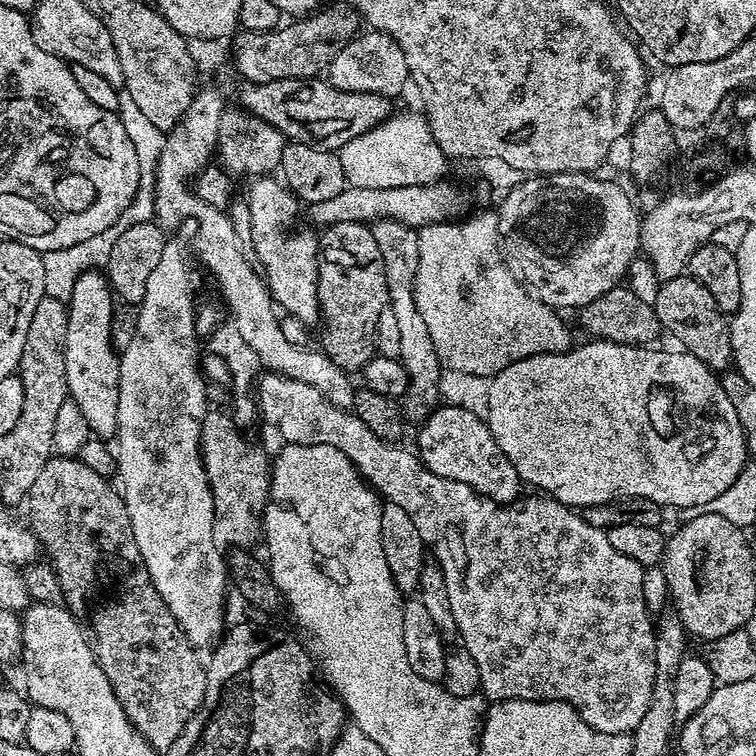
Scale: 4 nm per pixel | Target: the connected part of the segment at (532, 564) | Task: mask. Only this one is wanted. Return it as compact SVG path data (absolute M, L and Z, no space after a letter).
M265 371L263 375L259 377L258 383L254 388L254 395L256 398L256 403L258 405L259 415L262 417L262 420L265 420L272 428L280 428L281 441L290 443L290 444L305 444L306 446L314 446L315 444L321 444L322 446L334 446L338 450L342 450L342 454L346 454L346 458L350 458L350 462L355 466L357 472L364 477L365 481L385 501L393 503L395 505L402 506L406 510L407 516L411 517L411 521L414 522L415 529L421 534L424 539L425 545L430 549L431 555L432 552L434 555L434 563L439 566L442 570L442 578L446 578L446 595L450 597L450 611L454 614L454 622L456 623L456 630L458 633L459 643L464 647L465 650L470 654L470 658L474 658L474 662L478 665L478 674L480 675L480 687L482 689L483 695L487 697L489 701L499 702L502 700L561 700L566 702L570 707L575 708L577 714L584 719L588 725L590 725L594 730L598 730L602 734L631 734L634 732L635 728L638 726L639 722L642 720L642 716L646 714L648 703L651 700L652 687L654 686L655 680L655 638L656 633L654 631L654 620L650 615L650 611L647 608L646 602L643 600L642 594L642 576L644 568L640 566L638 562L633 560L633 558L628 558L626 554L619 553L618 550L610 544L610 538L608 537L607 531L598 526L590 526L590 522L584 520L583 515L579 511L573 510L568 507L567 504L558 502L557 500L552 499L551 496L547 494L532 494L525 504L520 504L521 502L513 502L511 504L495 504L494 501L488 500L485 496L480 496L473 490L470 486L466 486L466 482L458 482L457 480L452 480L448 476L439 476L434 474L425 468L424 463L420 461L419 455L415 451L400 448L404 446L397 446L396 444L388 444L385 440L380 440L378 434L374 434L374 430L370 430L366 426L366 422L362 422L362 418L356 416L355 411L340 408L334 402L330 402L330 398L323 396L318 390L314 390L314 386L310 386L306 382L301 380L295 380L294 378L280 376L276 372Z

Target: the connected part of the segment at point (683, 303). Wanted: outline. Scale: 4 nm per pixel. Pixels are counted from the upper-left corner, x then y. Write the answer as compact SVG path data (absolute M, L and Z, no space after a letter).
M681 274L665 279L659 285L654 307L660 327L677 340L683 351L689 352L694 358L698 358L706 367L720 374L733 367L732 347L730 346L730 334L728 333L729 321L725 313L718 310L718 302L710 295L710 290L702 286L691 274Z

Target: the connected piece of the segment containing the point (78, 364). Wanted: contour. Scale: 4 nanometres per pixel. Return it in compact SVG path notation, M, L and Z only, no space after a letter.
M103 271L81 272L67 298L68 321L64 361L70 399L82 410L86 426L93 437L111 441L118 430L118 386L120 385L120 356L112 347L110 318L114 293Z

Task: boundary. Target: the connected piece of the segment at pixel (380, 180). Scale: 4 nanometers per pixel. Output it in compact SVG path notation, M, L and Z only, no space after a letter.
M393 111L378 126L350 138L338 150L344 179L353 188L390 190L394 186L422 186L434 184L449 174L449 156L434 142L434 134L423 111Z

